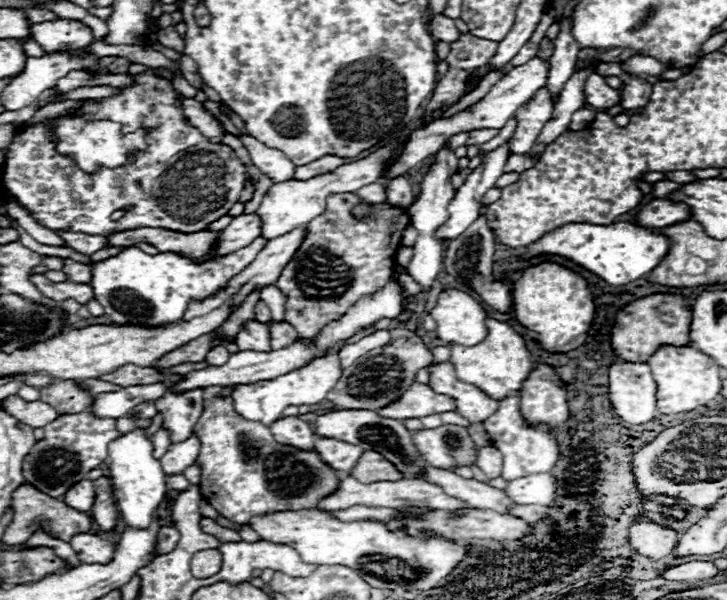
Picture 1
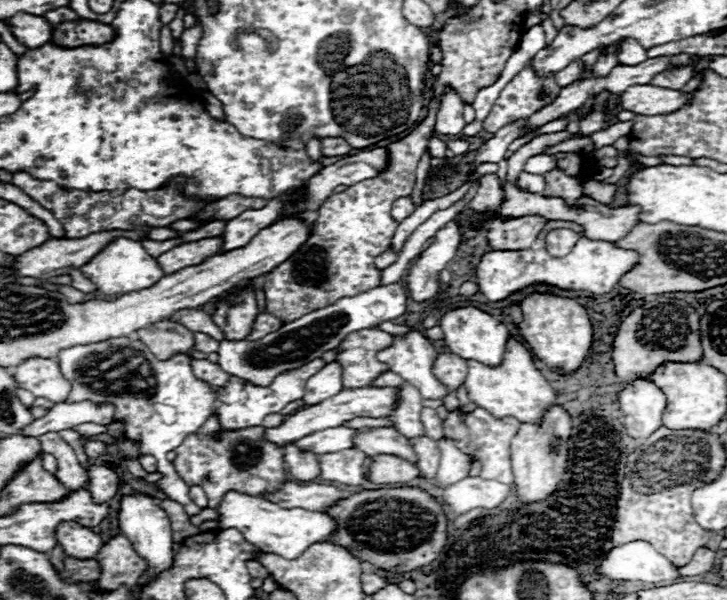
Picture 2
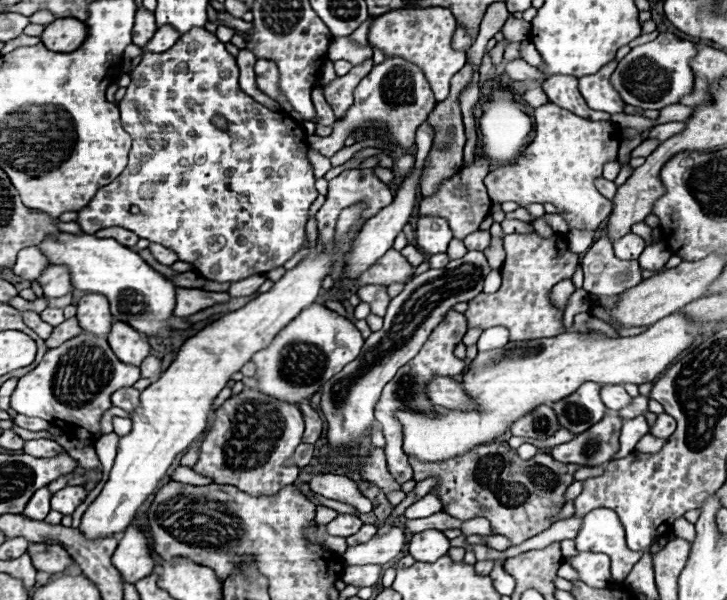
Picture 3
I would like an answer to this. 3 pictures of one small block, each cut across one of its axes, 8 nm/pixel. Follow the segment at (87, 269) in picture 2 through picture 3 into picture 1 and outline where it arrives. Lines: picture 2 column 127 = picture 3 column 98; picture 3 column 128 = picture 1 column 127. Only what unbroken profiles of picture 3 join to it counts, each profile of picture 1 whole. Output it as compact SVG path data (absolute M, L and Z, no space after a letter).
M260 236L250 246L240 248L220 260L192 262L174 252L146 254L140 248L126 248L118 256L96 262L92 266L92 288L96 300L104 306L106 314L114 324L132 324L132 326L162 326L182 320L190 300L204 300L216 294L220 288L242 272L256 254L266 246L266 240Z

